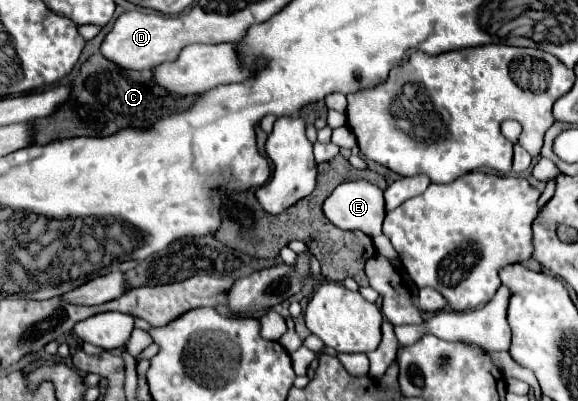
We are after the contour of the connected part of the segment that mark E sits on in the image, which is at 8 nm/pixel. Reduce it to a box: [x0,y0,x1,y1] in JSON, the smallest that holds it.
[323,180,385,238]

